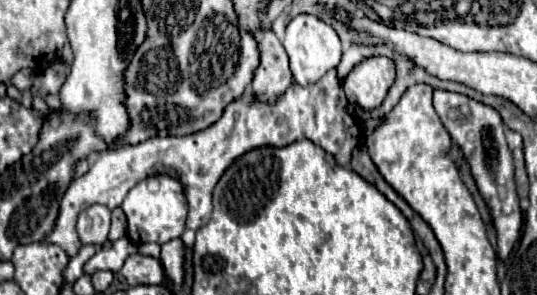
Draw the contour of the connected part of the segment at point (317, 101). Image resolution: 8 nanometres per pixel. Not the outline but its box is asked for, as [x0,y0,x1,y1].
[44,72,362,256]

